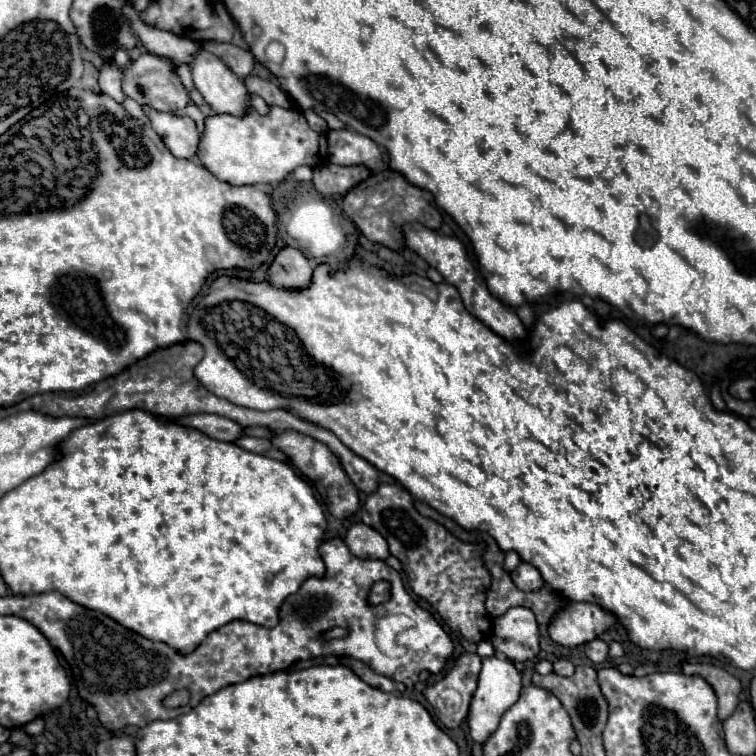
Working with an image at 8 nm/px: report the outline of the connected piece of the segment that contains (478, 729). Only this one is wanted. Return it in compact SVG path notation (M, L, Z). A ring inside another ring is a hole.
M498 654L482 658L478 688L476 688L474 696L472 696L470 710L468 710L468 720L466 720L468 722L468 732L476 742L484 742L498 728L498 722L500 722L502 714L518 700L520 688L522 688L520 672L516 670L516 666L508 658L498 656Z

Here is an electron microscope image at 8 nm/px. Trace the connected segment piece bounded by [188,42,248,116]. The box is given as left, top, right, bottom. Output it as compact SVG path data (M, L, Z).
M202 42L194 60L188 64L192 70L194 86L204 96L214 112L226 112L240 116L248 108L248 96L244 82L212 52L208 52Z

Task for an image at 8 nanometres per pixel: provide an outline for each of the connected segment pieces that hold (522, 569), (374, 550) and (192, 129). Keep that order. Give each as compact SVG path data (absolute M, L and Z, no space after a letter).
M520 562L520 566L512 572L512 580L514 584L524 590L524 592L530 592L530 590L538 590L544 586L544 580L538 572L538 568L534 568L532 564L528 562Z
M364 522L350 526L344 540L354 556L374 558L374 560L386 560L390 556L384 536L380 536L380 532L376 532L374 528L368 528L368 524Z
M144 108L146 118L154 132L164 140L166 148L178 158L194 158L198 144L198 130L194 120L180 118L168 112L156 112L156 108Z

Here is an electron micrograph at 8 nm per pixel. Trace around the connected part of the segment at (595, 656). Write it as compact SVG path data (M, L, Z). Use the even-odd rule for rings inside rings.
M590 640L590 642L586 642L584 644L584 652L586 652L586 656L594 662L594 664L600 664L600 662L604 662L606 660L606 656L608 656L608 644L604 642L604 640Z

